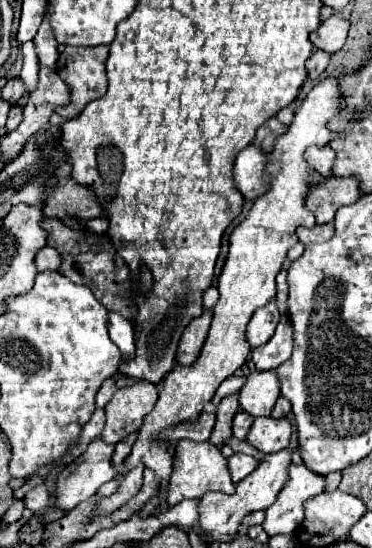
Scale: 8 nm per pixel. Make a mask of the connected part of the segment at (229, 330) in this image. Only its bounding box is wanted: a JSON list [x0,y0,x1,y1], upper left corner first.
[120,78,344,518]

